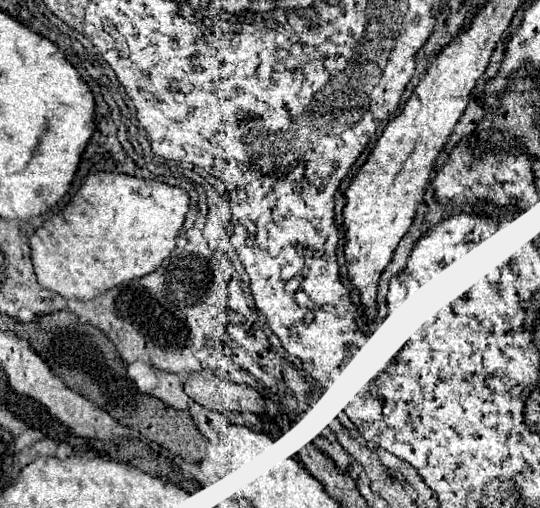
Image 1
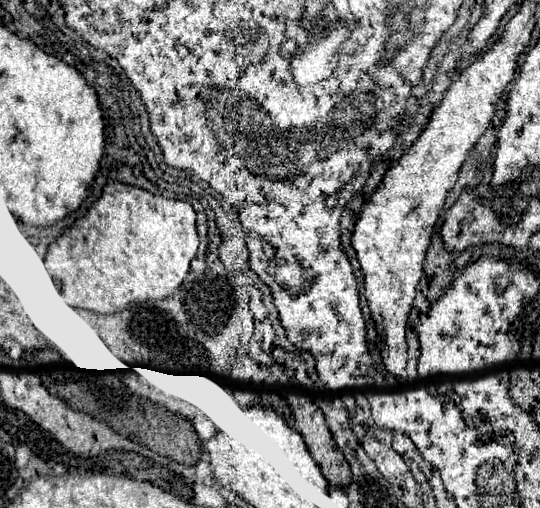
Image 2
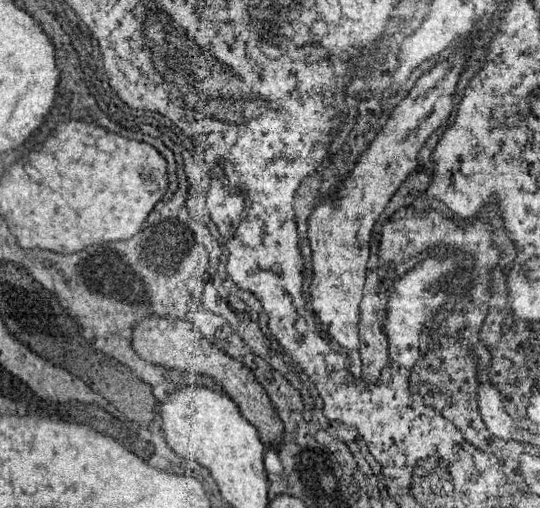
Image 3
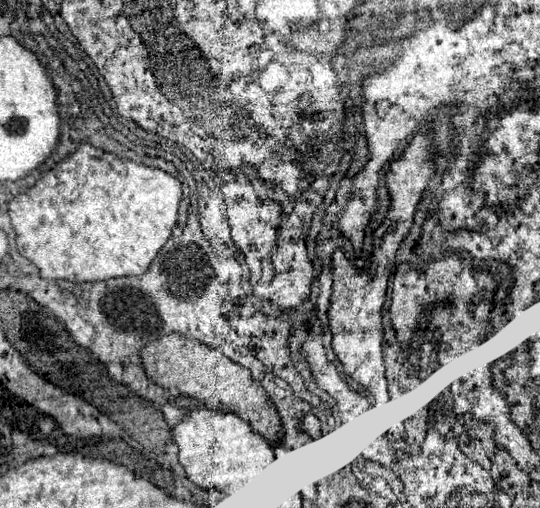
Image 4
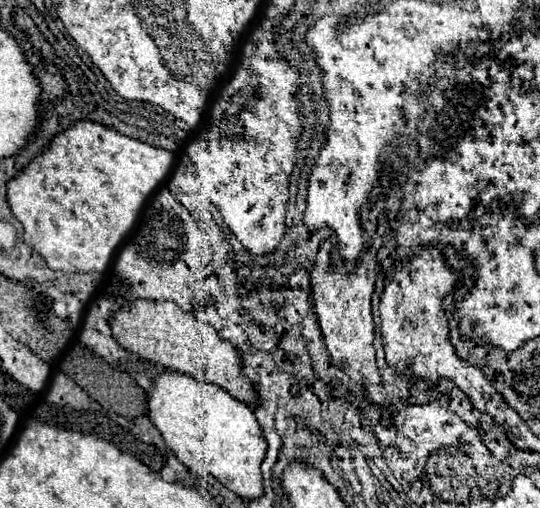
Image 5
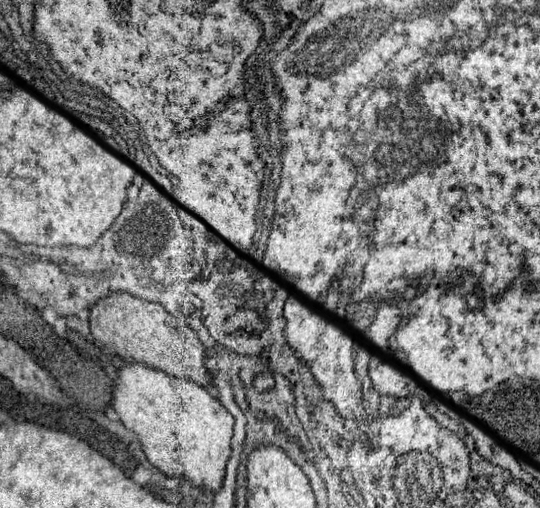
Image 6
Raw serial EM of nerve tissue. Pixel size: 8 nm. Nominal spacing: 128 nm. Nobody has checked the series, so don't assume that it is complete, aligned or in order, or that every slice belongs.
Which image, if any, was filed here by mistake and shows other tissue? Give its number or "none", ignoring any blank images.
none

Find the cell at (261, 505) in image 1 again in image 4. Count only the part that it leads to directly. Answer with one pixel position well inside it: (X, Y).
(218, 451)

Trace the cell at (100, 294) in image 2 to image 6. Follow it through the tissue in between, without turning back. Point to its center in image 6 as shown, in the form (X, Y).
(53, 169)

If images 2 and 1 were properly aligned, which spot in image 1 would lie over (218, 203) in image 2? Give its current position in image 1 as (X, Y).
(210, 180)

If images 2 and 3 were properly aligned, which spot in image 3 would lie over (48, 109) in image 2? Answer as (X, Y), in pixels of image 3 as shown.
(17, 60)

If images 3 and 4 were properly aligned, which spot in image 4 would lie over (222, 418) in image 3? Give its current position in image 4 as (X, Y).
(243, 449)

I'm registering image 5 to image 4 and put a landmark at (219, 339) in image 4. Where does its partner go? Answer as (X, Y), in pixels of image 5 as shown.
(203, 317)

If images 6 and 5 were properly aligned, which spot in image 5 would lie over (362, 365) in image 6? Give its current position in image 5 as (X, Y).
(382, 359)

